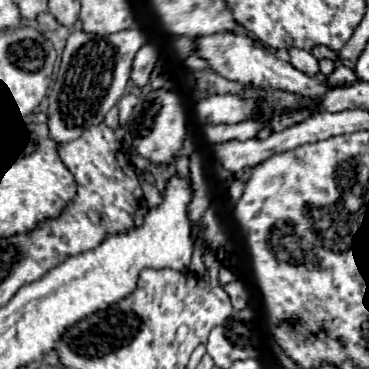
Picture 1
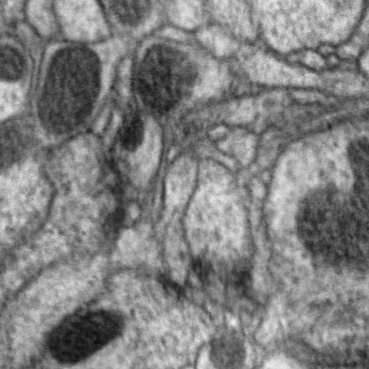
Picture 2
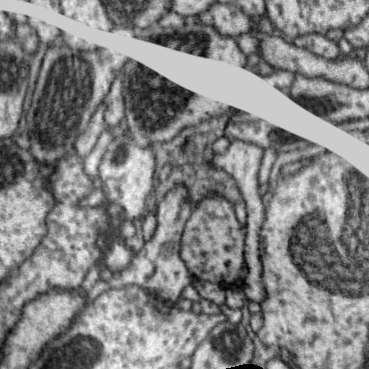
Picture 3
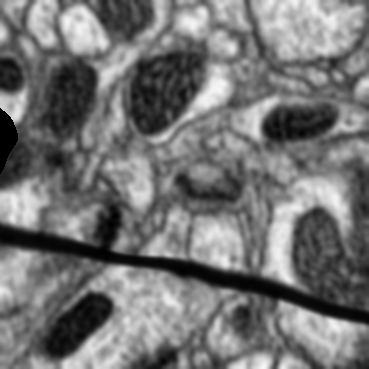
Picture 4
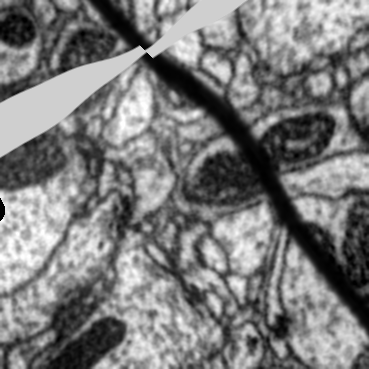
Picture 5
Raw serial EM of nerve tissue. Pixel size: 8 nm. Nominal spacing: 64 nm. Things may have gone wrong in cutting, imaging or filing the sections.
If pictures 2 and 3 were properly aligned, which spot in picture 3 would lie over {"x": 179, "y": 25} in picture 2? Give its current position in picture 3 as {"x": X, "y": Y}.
{"x": 176, "y": 13}

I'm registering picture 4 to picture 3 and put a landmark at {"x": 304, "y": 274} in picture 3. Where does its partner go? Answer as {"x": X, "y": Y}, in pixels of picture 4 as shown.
{"x": 308, "y": 281}

